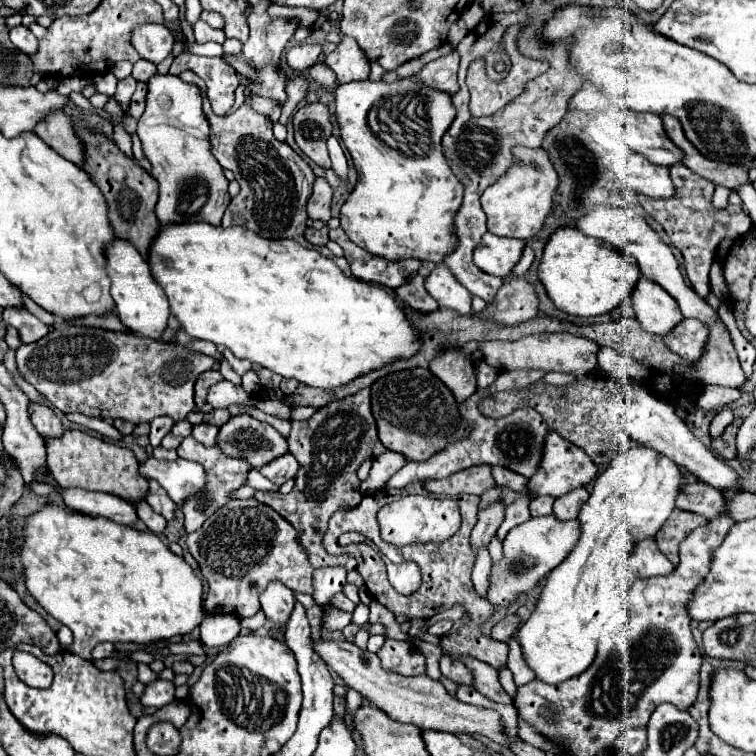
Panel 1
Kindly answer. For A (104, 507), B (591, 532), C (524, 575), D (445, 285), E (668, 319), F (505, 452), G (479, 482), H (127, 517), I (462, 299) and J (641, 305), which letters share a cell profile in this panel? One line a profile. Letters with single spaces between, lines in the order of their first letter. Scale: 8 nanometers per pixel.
A H
B
C
D I
E J
F
G

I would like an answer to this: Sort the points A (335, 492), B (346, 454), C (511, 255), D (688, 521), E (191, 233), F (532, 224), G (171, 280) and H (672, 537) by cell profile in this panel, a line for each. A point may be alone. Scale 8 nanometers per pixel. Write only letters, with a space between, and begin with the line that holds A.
A B
C
D H
E G
F

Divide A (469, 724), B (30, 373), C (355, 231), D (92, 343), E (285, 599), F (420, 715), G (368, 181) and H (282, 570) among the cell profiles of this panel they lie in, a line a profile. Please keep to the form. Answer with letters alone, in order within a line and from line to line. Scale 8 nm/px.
A F
B D
C G
E
H

